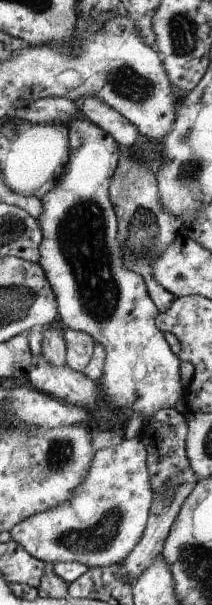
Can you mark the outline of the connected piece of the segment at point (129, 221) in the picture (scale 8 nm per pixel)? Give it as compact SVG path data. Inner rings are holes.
M126 152L120 158L118 169L112 178L110 197L118 218L117 240L123 251L125 268L145 279L151 298L160 312L165 312L172 307L176 296L161 284L155 274L155 264L177 236L185 232L184 218L164 209L155 172L147 163L133 160Z

